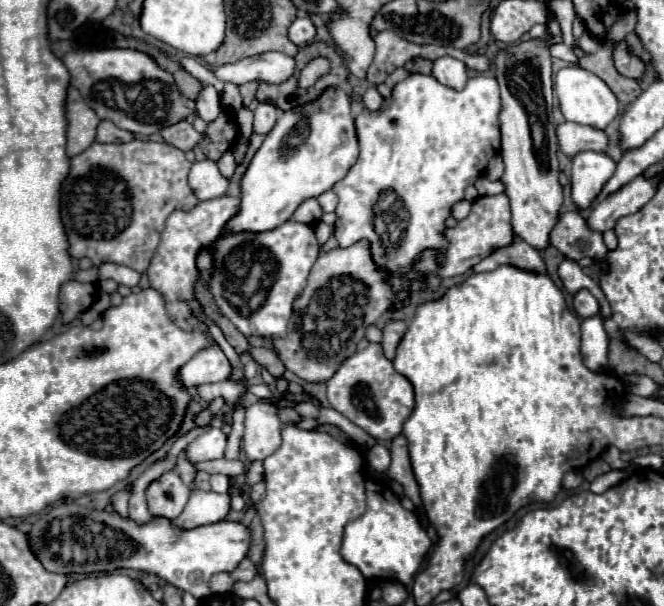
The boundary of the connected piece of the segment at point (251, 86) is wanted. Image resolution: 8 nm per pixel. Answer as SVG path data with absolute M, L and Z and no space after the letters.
M247 82L247 84L241 84L241 86L239 86L241 96L243 96L243 106L245 106L245 108L249 108L249 104L253 102L257 86L259 86L259 82Z

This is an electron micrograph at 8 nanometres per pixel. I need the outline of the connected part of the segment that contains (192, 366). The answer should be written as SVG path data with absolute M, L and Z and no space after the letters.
M213 342L207 350L201 350L177 370L177 380L183 388L193 388L205 382L221 382L227 380L231 366L221 352L221 348Z

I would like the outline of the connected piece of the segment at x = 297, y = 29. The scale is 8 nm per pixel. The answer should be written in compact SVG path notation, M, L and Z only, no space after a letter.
M295 18L293 24L289 26L289 40L297 46L305 46L313 42L315 38L315 26L309 18Z

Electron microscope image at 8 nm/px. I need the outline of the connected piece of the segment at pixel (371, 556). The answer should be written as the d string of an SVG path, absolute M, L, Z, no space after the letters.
M369 480L365 482L365 494L367 510L361 518L347 524L341 556L345 562L357 566L367 580L383 578L407 584L419 570L423 556L431 546L431 540L427 532L421 528L417 516L401 506L399 498L391 492L389 486Z

